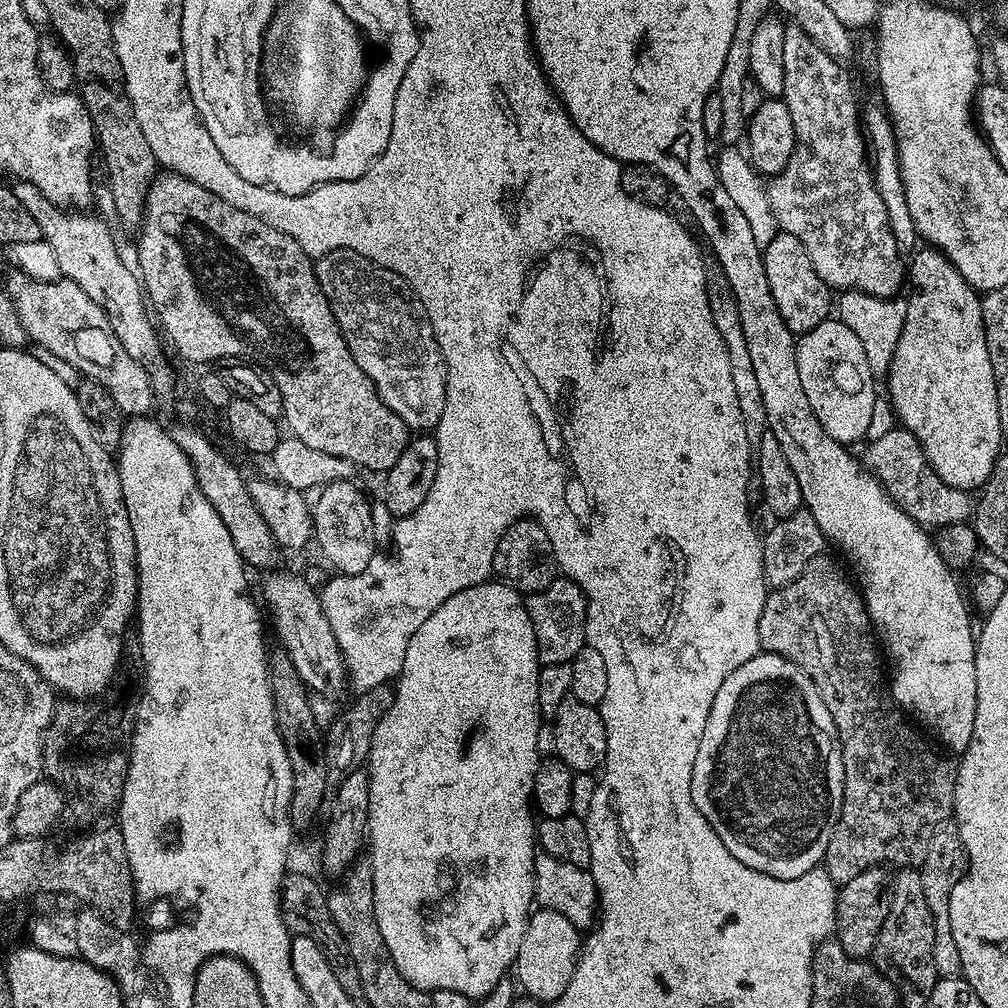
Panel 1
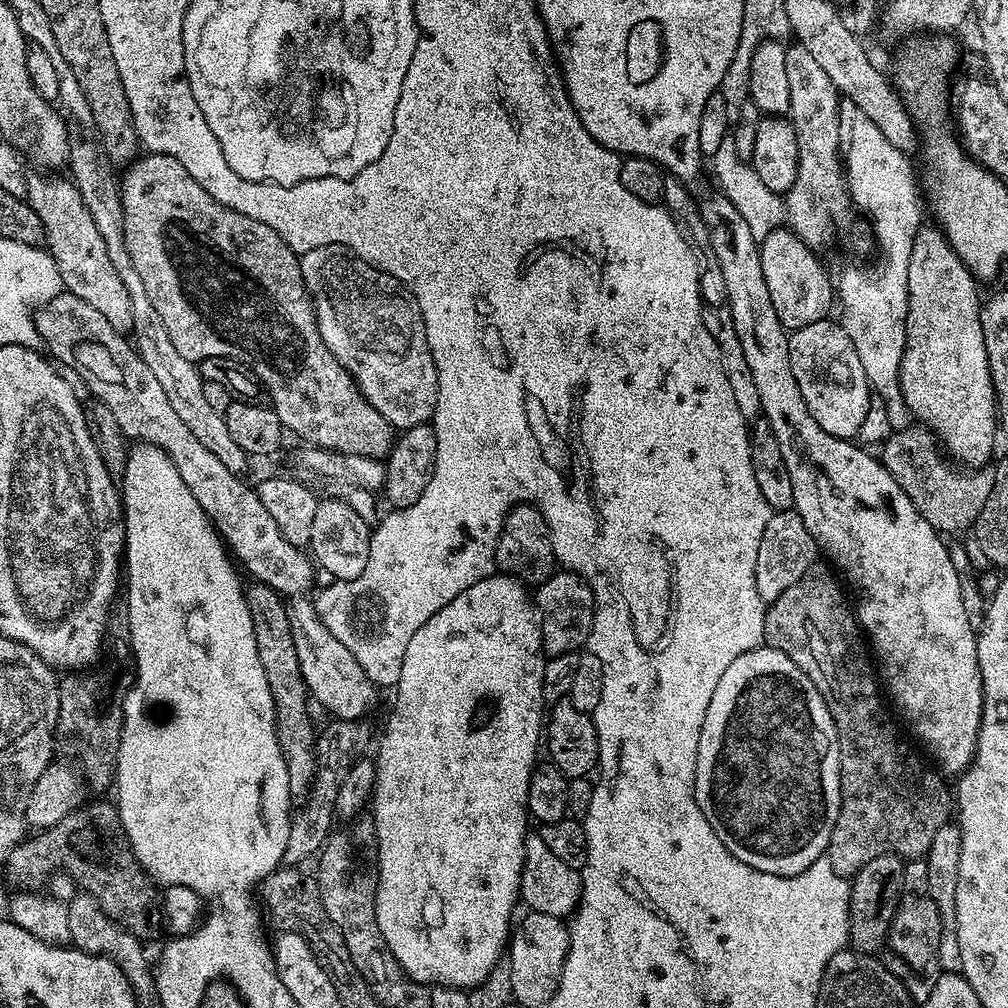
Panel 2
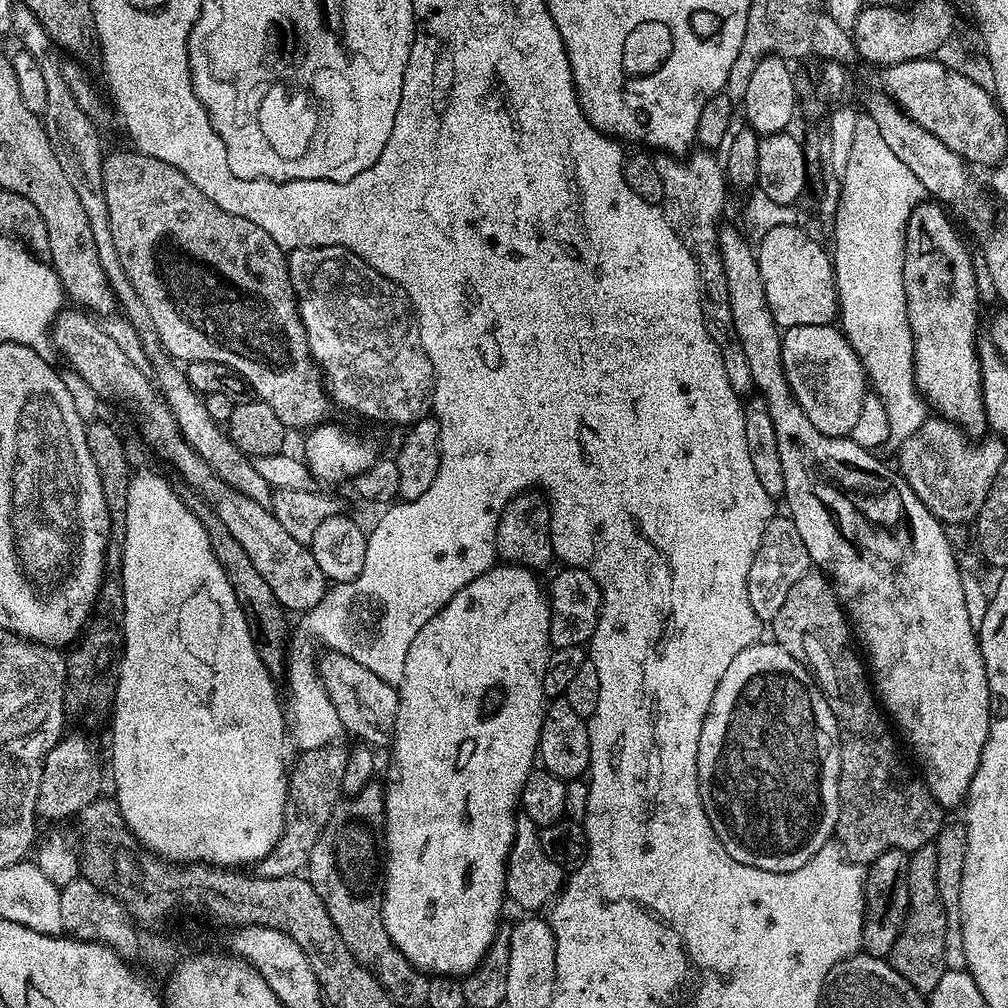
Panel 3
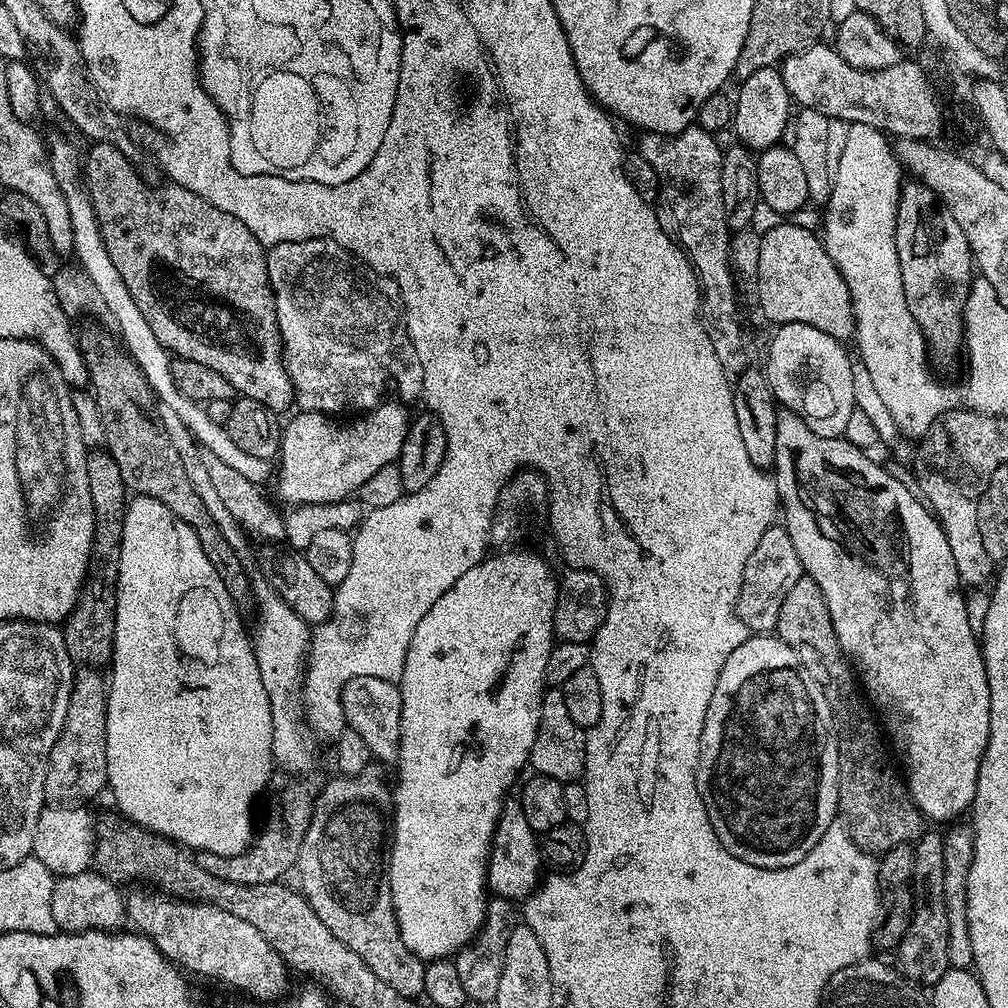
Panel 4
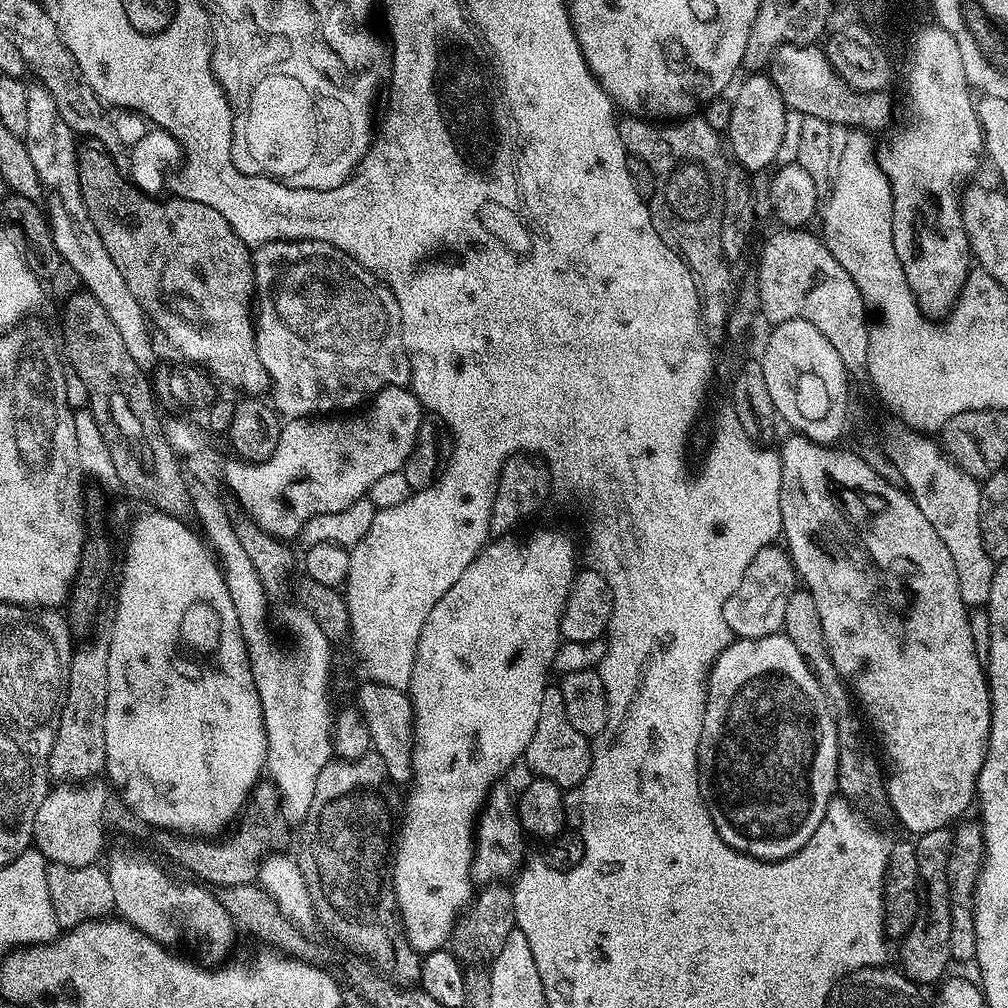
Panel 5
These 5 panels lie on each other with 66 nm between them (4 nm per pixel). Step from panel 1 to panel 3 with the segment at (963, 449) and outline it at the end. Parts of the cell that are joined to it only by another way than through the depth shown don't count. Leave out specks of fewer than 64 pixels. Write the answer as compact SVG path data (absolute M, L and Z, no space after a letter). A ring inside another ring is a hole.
M939 202L920 203L910 214L910 222L906 226L902 278L906 313L909 314L913 332L913 378L916 391L927 401L935 415L944 417L951 424L960 425L969 437L980 438L988 428L976 340L976 311L980 308L980 292L976 289L976 268L972 265L972 256L955 227L953 217Z

